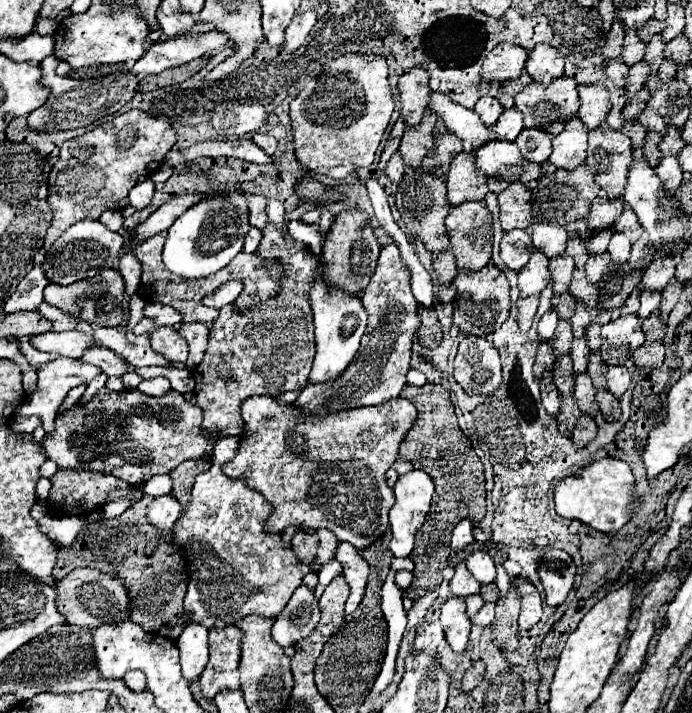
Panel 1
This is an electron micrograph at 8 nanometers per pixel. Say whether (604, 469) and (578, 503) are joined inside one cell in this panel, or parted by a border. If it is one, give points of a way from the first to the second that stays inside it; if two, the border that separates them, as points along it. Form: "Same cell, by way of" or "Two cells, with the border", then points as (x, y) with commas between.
Same cell, by way of (594, 487)

